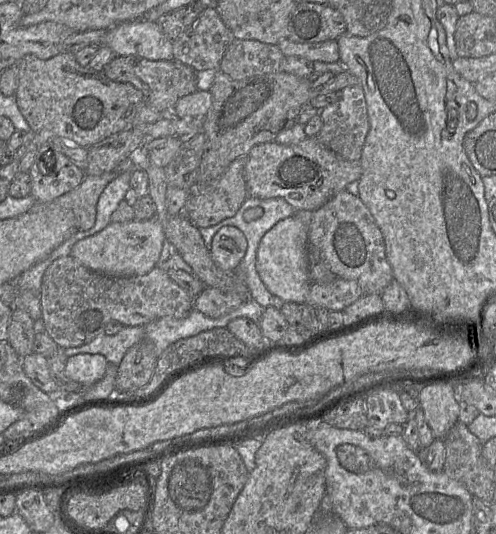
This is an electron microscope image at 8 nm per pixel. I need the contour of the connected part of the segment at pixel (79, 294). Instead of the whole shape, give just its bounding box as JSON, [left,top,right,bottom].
[40,255,193,349]

